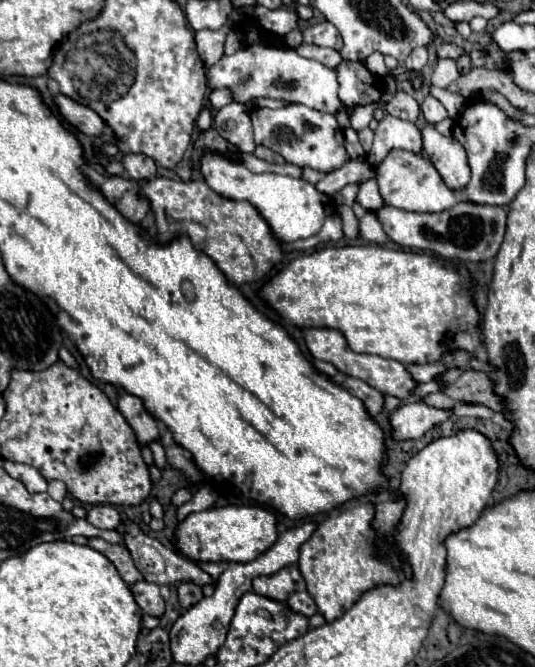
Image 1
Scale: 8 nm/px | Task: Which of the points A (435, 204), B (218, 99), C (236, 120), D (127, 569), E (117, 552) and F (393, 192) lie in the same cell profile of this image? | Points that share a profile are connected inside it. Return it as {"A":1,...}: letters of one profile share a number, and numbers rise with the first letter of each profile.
{"A":1,"B":2,"C":3,"D":4,"E":4,"F":1}

